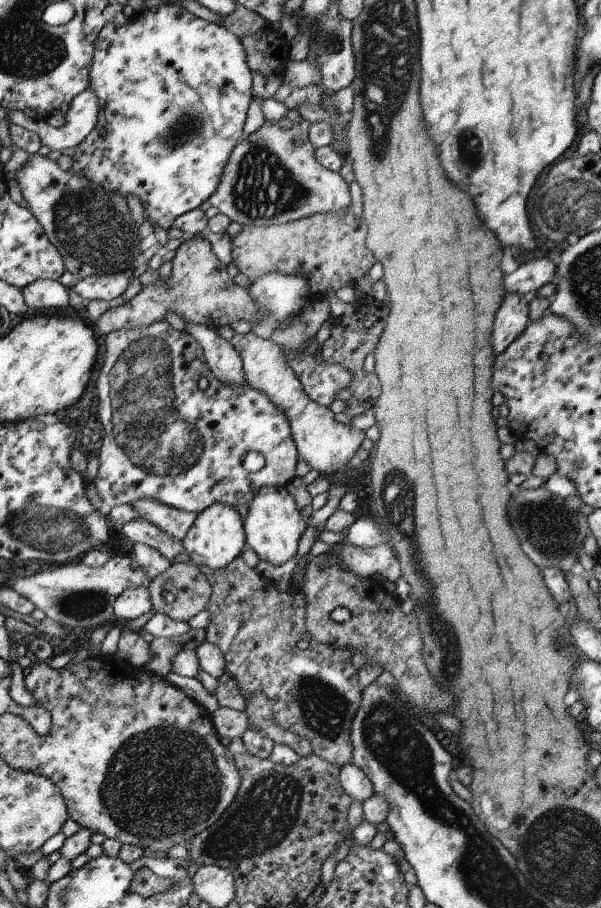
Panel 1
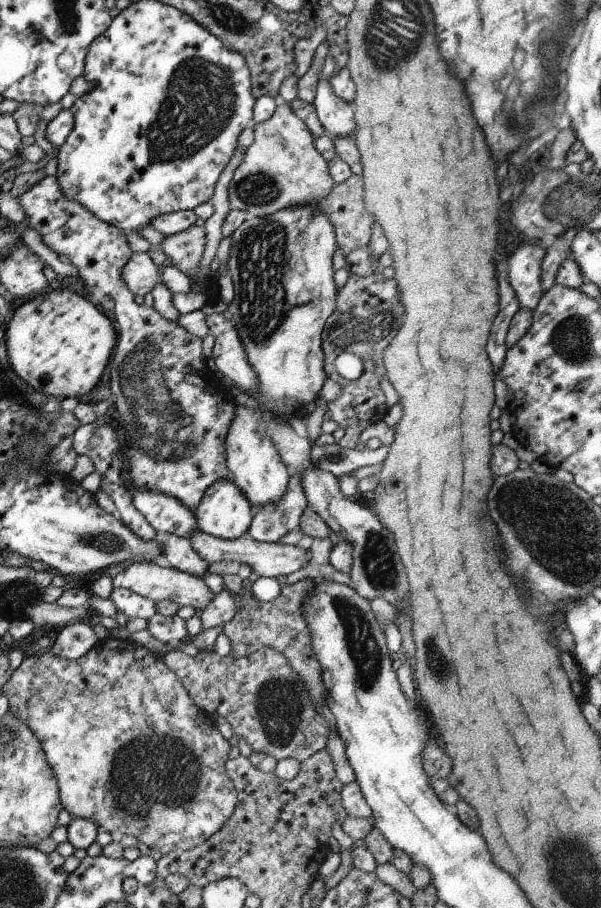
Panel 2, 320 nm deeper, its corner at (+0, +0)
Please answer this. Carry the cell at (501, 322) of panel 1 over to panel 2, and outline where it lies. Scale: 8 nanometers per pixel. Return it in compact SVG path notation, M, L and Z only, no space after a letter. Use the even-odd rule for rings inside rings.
M524 244L507 258L507 280L519 307L533 310L542 297L541 265L545 251L537 244Z

